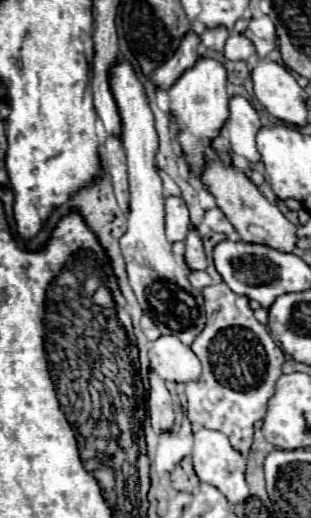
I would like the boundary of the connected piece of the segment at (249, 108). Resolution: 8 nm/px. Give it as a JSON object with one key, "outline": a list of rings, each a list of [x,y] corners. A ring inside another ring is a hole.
{"outline":[[[233,95],[229,99],[229,119],[223,125],[223,131],[227,133],[233,151],[247,157],[251,163],[259,161],[259,151],[255,147],[255,133],[259,127],[261,123],[253,105],[245,97]]]}

